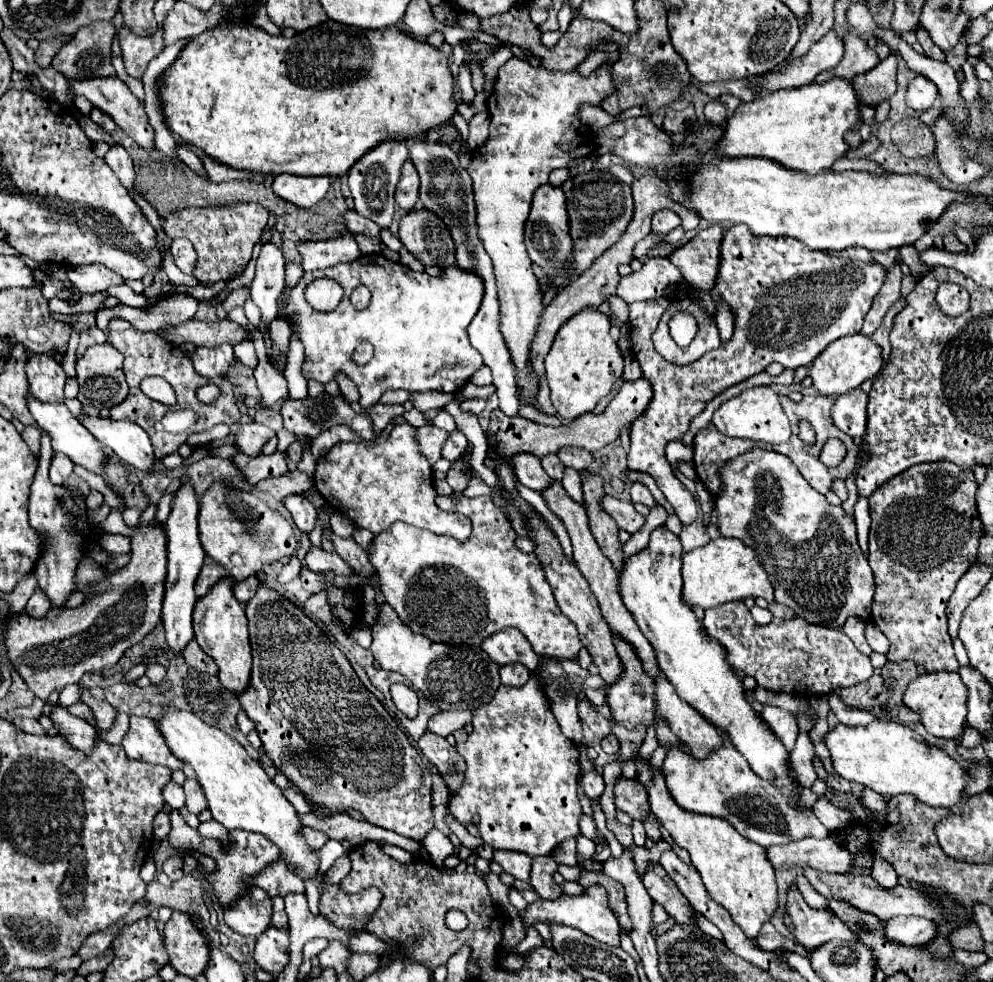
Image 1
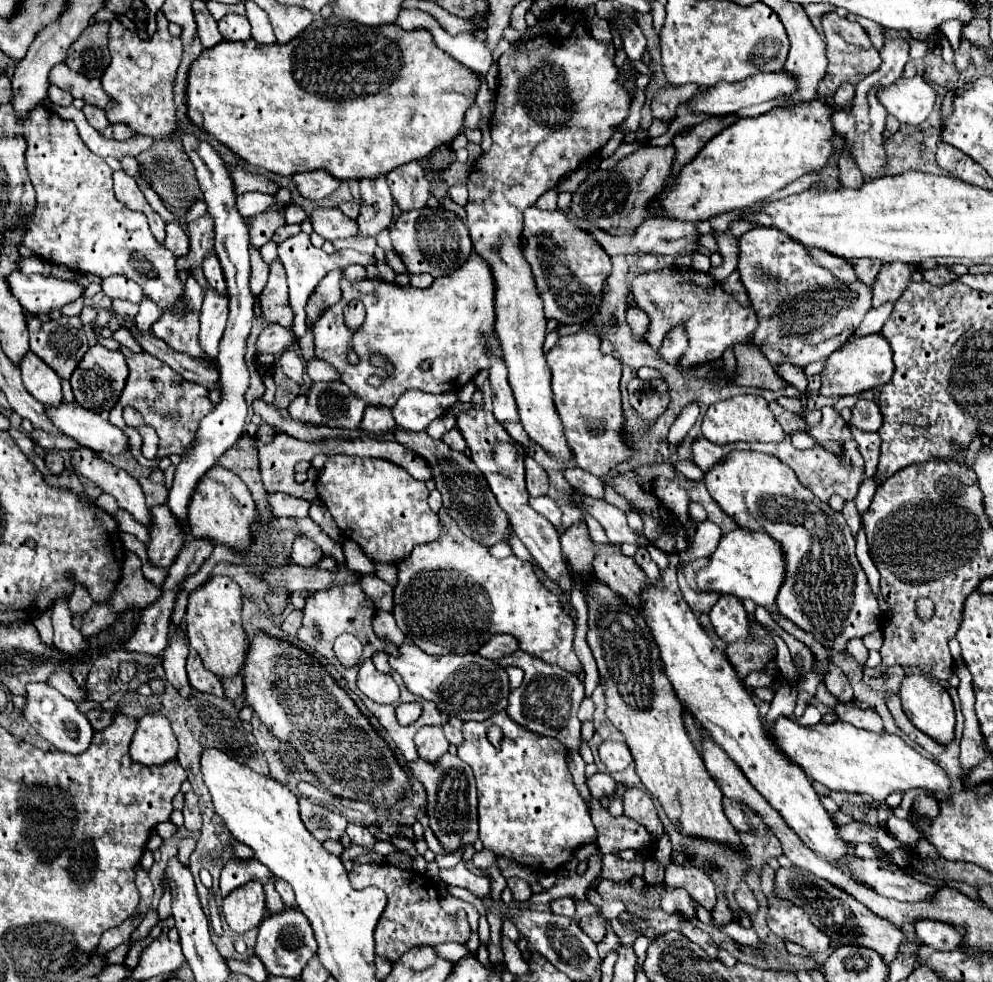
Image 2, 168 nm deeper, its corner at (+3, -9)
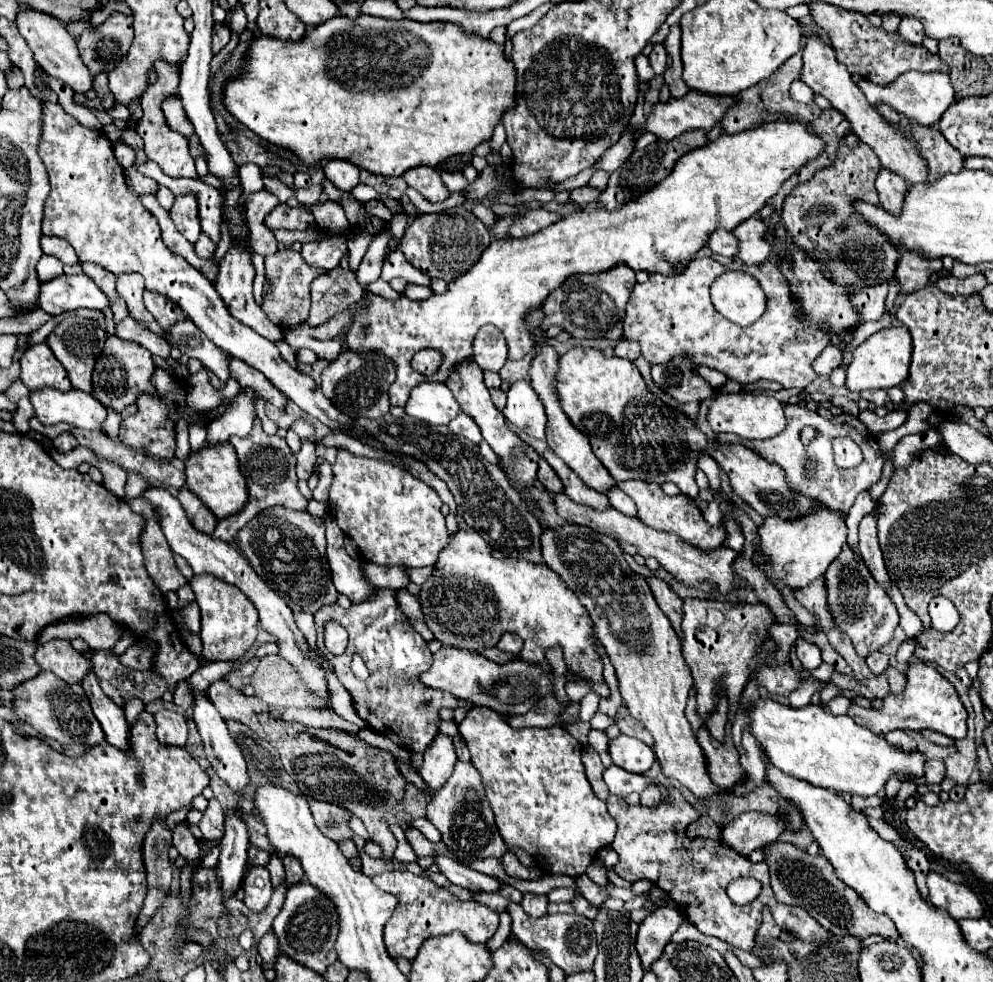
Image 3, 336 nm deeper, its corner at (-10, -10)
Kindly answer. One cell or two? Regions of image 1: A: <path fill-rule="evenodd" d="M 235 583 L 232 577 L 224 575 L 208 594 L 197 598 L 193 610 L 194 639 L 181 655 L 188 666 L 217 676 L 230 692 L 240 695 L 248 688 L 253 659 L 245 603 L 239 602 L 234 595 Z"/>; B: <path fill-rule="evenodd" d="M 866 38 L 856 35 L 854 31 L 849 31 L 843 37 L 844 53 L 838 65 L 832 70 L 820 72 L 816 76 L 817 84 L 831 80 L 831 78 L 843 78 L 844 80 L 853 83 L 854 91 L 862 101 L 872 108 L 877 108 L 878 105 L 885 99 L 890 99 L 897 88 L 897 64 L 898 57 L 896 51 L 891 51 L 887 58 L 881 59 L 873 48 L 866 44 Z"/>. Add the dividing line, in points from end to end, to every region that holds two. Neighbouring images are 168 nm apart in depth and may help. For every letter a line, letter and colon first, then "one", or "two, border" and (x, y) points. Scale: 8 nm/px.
A: two, border (194, 638), (216, 664), (218, 668), (217, 675)
B: two, border (881, 59), (873, 68), (857, 75), (852, 80), (853, 82)

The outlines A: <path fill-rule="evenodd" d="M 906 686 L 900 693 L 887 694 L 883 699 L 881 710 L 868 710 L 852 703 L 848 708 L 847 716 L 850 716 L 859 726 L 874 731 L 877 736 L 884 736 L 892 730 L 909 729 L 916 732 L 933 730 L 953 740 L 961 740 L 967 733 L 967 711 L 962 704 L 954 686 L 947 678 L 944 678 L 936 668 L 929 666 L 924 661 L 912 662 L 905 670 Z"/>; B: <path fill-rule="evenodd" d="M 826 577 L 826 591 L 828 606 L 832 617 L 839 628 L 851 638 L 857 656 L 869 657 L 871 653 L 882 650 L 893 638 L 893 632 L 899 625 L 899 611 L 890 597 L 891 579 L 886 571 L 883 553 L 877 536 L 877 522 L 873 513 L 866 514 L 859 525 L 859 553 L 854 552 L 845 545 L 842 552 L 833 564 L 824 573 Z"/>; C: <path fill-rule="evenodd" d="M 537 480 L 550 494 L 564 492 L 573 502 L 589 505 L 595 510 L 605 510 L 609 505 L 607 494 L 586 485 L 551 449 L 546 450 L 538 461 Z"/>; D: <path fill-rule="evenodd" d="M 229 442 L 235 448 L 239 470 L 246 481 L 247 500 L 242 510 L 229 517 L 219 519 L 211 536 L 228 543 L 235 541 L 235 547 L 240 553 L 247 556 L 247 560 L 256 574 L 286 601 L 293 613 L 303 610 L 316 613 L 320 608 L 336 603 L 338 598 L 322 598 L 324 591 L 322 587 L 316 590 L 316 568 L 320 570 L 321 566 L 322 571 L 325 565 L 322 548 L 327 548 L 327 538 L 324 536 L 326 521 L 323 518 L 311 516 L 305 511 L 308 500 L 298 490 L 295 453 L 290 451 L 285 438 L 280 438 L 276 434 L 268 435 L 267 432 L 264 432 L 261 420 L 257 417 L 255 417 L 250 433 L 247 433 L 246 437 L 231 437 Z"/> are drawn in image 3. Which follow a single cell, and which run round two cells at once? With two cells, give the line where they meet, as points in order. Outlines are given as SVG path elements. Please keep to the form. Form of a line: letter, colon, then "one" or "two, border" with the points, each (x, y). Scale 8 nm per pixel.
A: one
B: two, border (859, 553), (873, 579), (889, 594)
C: two, border (541, 458), (562, 482), (564, 491)
D: two, border (304, 510), (283, 505), (267, 506), (261, 509), (235, 534), (234, 540)

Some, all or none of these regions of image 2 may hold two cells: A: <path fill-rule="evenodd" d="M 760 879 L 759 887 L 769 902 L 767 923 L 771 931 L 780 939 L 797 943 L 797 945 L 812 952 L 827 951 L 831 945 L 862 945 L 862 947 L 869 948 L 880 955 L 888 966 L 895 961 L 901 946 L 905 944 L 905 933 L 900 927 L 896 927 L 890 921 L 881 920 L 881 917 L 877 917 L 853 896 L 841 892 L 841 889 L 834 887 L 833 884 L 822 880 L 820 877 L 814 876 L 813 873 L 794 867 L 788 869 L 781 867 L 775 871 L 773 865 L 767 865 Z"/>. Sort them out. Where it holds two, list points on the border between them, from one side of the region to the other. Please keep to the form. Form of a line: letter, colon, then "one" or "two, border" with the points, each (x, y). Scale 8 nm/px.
A: two, border (776, 871), (774, 873), (774, 890), (780, 896), (800, 906), (811, 921), (835, 944)

